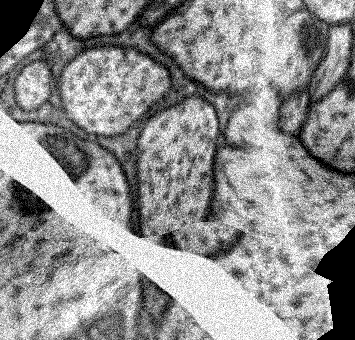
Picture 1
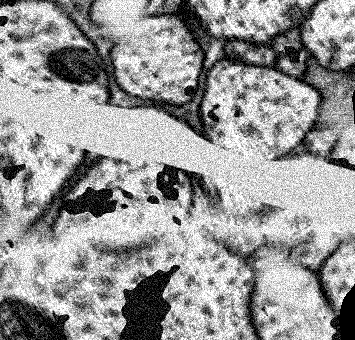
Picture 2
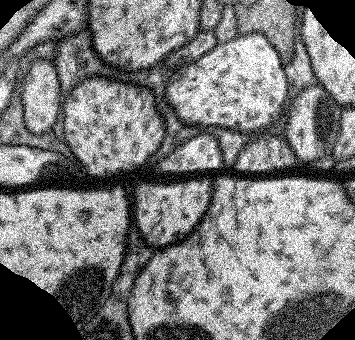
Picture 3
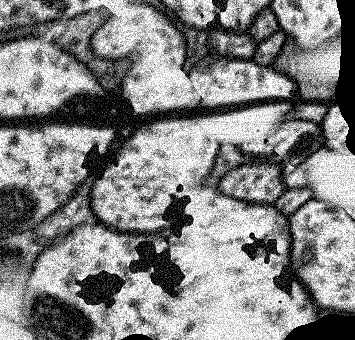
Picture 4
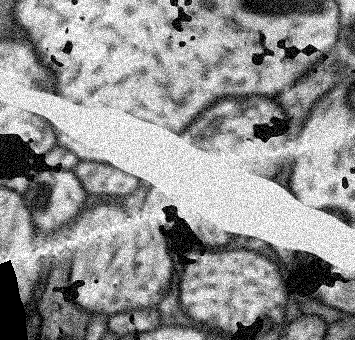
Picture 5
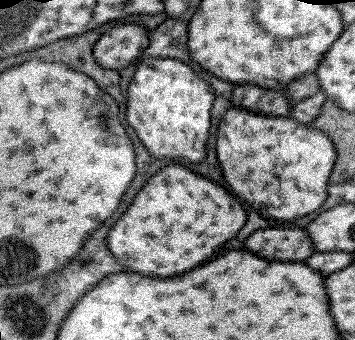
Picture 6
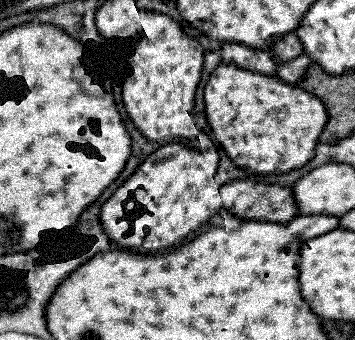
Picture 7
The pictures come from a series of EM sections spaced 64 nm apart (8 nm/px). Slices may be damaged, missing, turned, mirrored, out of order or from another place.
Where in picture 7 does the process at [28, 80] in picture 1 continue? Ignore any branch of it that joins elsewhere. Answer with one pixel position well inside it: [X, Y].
[126, 16]

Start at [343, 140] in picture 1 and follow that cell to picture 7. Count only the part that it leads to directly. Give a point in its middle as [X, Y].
[341, 279]

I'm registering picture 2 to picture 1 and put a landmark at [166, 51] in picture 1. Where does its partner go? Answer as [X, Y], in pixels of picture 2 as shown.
[212, 81]

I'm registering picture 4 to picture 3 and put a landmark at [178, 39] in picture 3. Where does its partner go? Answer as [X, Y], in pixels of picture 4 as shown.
[231, 22]

